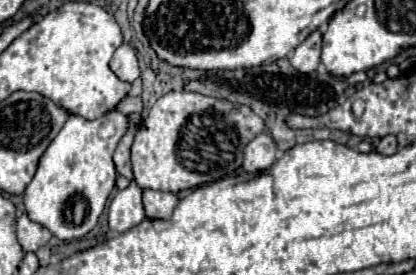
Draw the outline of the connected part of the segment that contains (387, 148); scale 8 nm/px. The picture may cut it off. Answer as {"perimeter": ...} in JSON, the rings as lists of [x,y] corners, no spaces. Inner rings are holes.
{"perimeter":[[[384,136],[384,138],[380,140],[380,144],[376,146],[376,150],[378,150],[380,154],[384,154],[384,156],[390,156],[390,154],[394,154],[394,152],[398,150],[398,142],[396,142],[394,136]]]}

